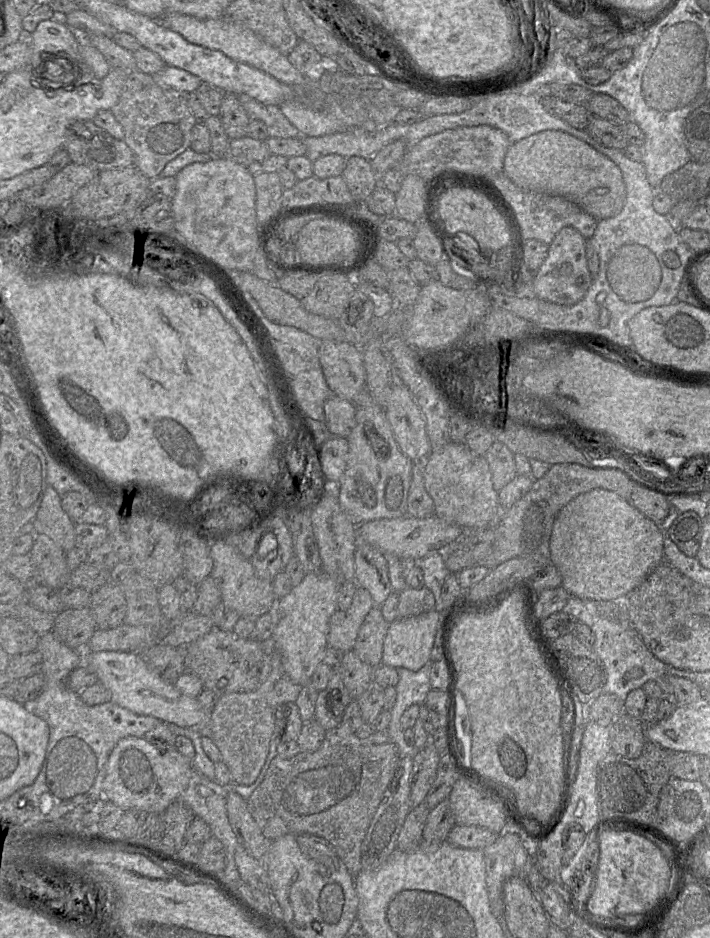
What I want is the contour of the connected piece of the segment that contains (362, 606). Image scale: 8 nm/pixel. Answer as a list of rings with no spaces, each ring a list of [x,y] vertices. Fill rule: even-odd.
[[[358,586],[350,607],[345,611],[337,609],[330,618],[328,647],[343,652],[353,650],[359,629],[374,605],[370,592]]]

